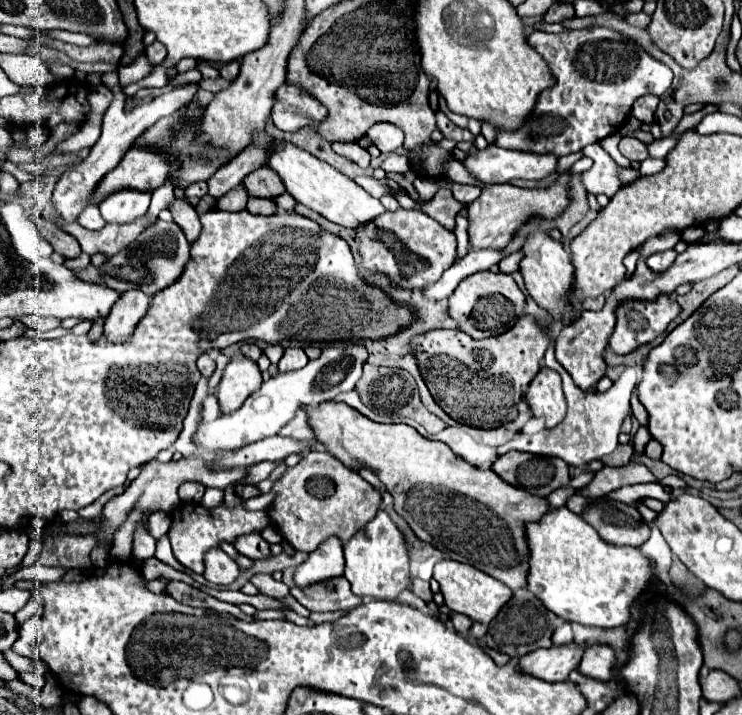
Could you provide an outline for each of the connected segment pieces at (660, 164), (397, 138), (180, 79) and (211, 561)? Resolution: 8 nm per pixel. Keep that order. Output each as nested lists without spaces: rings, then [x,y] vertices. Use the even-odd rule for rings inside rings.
[[[646,158],[646,160],[640,164],[640,174],[642,174],[642,176],[658,174],[660,170],[664,170],[664,166],[666,166],[666,160],[664,160],[664,158]]]
[[[390,122],[374,124],[366,134],[372,138],[374,146],[382,154],[388,154],[388,152],[394,152],[396,148],[400,148],[402,146],[402,138],[404,138],[402,130],[398,126],[394,126],[394,124],[390,124]]]
[[[196,69],[189,70],[183,74],[179,74],[174,77],[174,85],[187,84],[187,83],[198,83],[202,76]]]
[[[210,550],[210,554],[206,554],[206,572],[204,578],[216,586],[228,586],[232,584],[240,574],[238,564],[228,558],[228,554],[224,550]]]

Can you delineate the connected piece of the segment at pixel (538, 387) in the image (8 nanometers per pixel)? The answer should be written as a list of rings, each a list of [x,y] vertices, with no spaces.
[[[542,366],[536,378],[530,382],[526,400],[534,416],[546,420],[546,426],[556,426],[566,416],[566,400],[560,376],[546,366]]]

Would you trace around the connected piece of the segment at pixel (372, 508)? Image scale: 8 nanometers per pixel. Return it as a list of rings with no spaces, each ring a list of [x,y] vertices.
[[[310,452],[272,488],[278,496],[268,508],[270,524],[284,536],[296,550],[312,552],[330,536],[346,544],[356,532],[362,530],[380,510],[382,496],[368,484],[356,470],[346,468],[338,458],[328,452]]]

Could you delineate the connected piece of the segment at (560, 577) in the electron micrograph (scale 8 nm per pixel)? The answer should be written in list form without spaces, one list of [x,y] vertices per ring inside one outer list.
[[[554,508],[540,522],[526,526],[530,546],[528,590],[542,598],[556,616],[592,628],[618,628],[630,620],[634,600],[658,578],[654,560],[638,548],[602,542],[600,534],[568,508]]]

